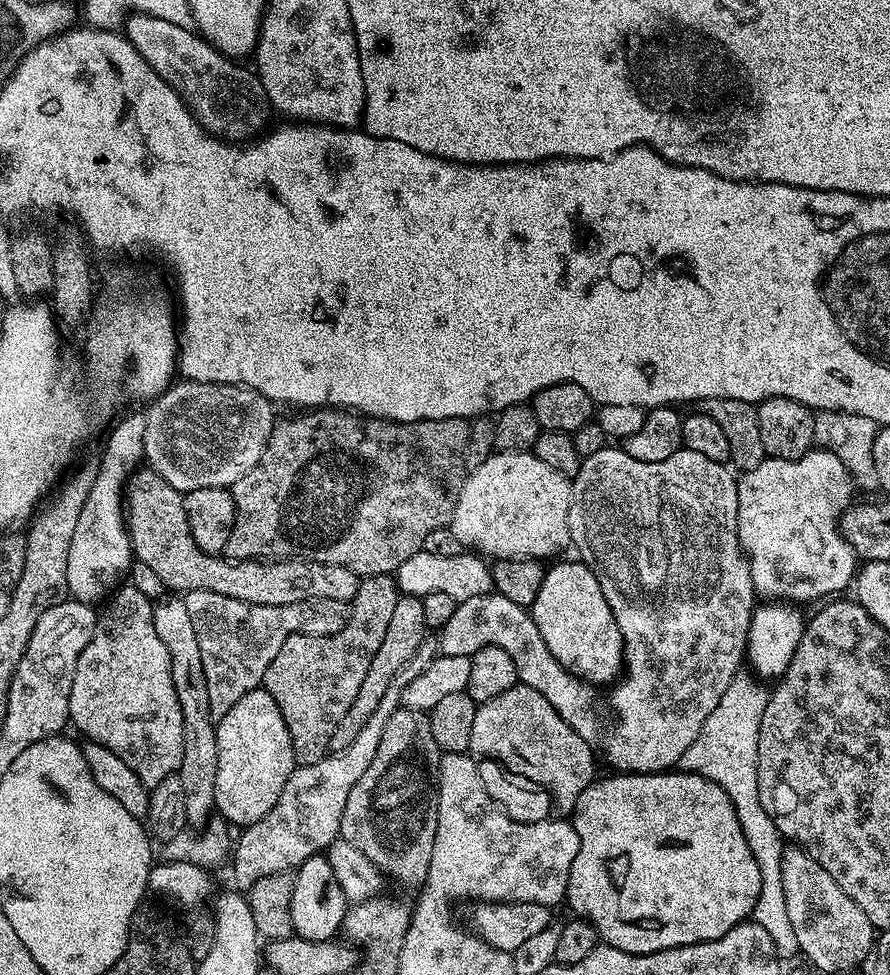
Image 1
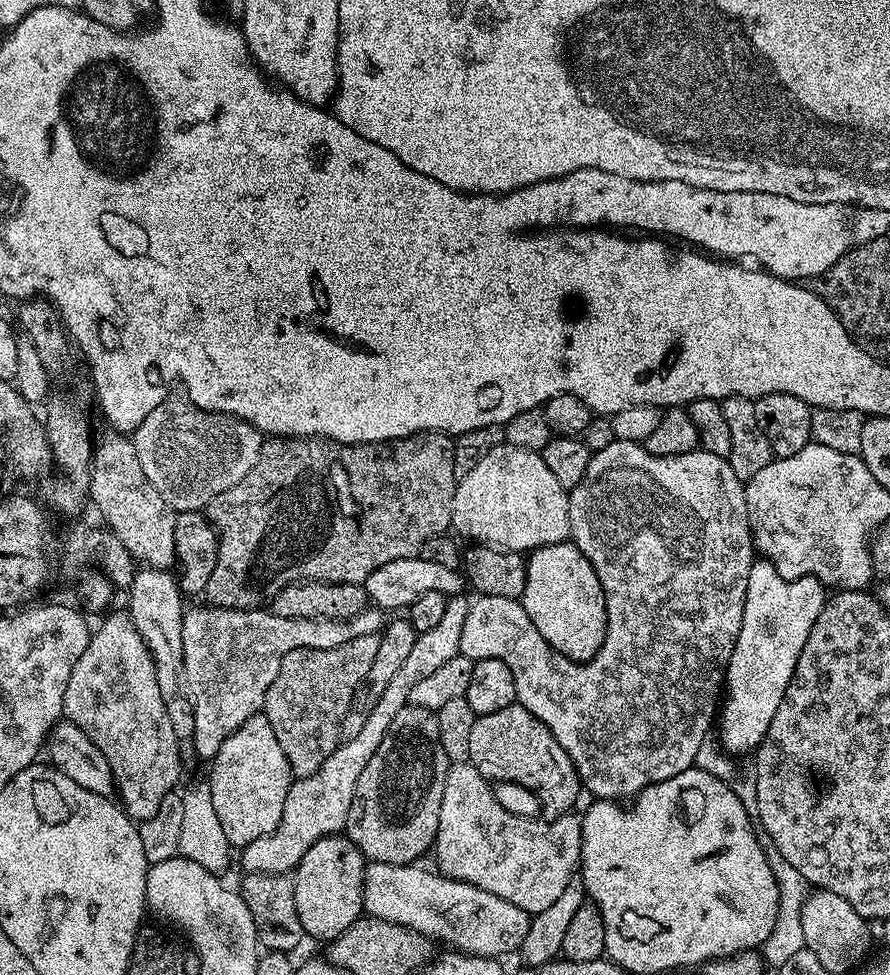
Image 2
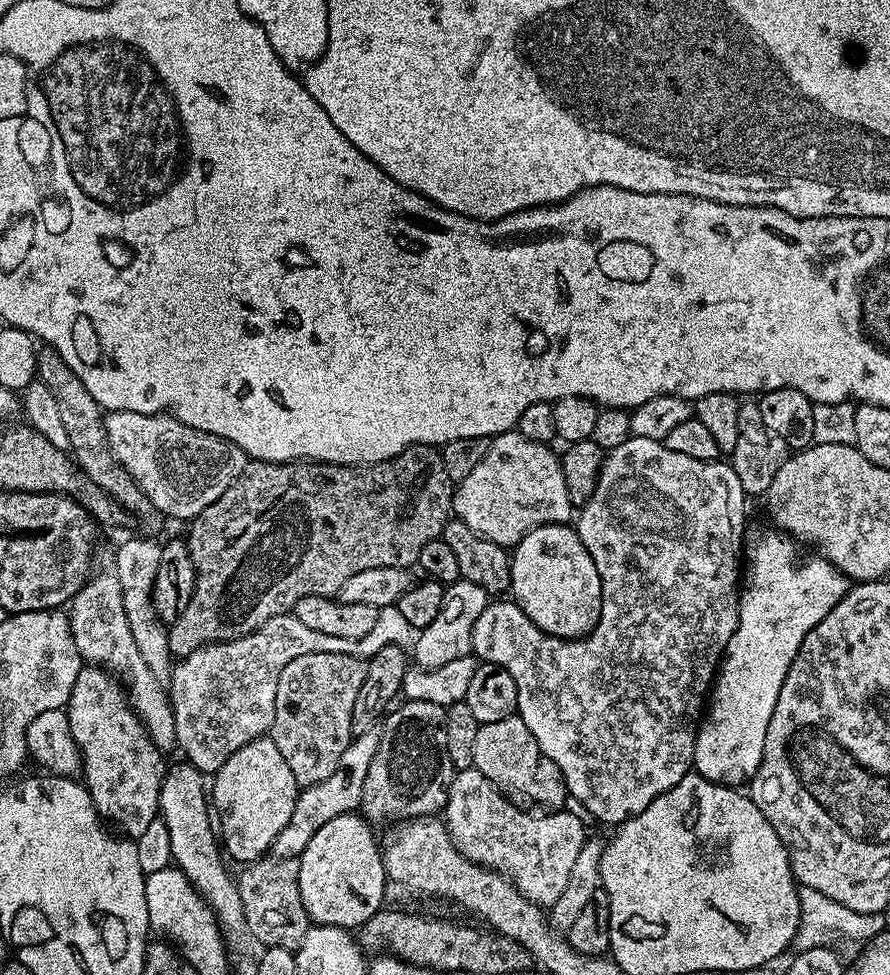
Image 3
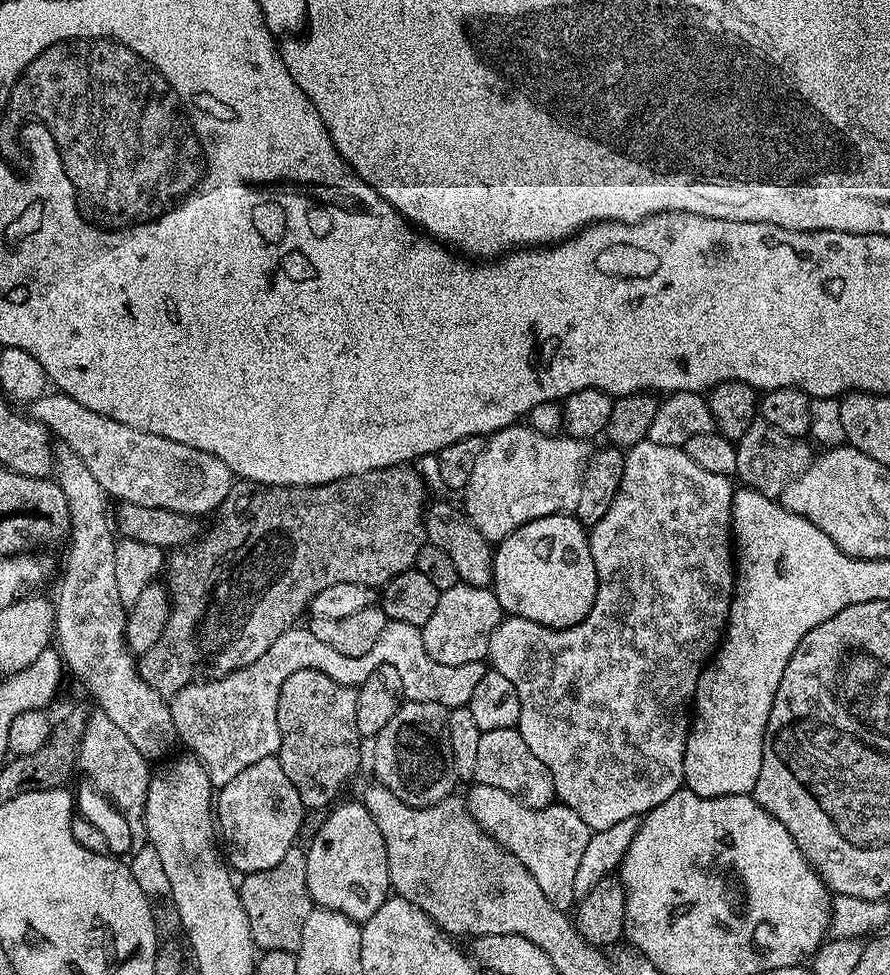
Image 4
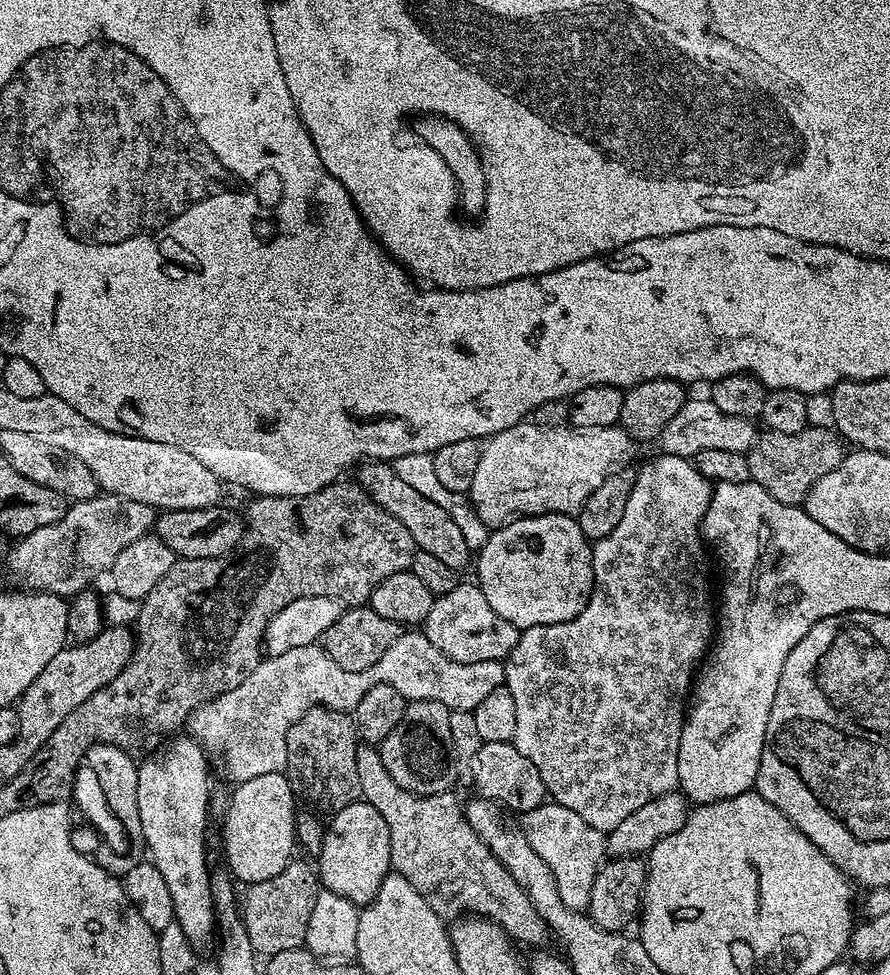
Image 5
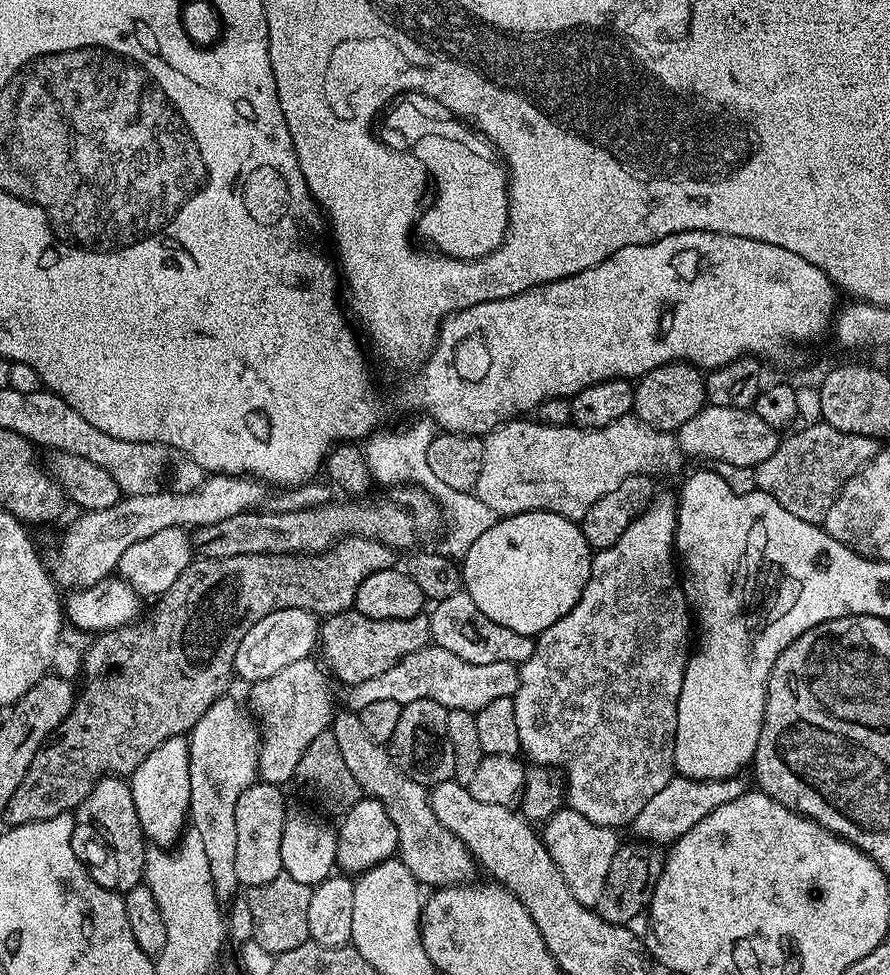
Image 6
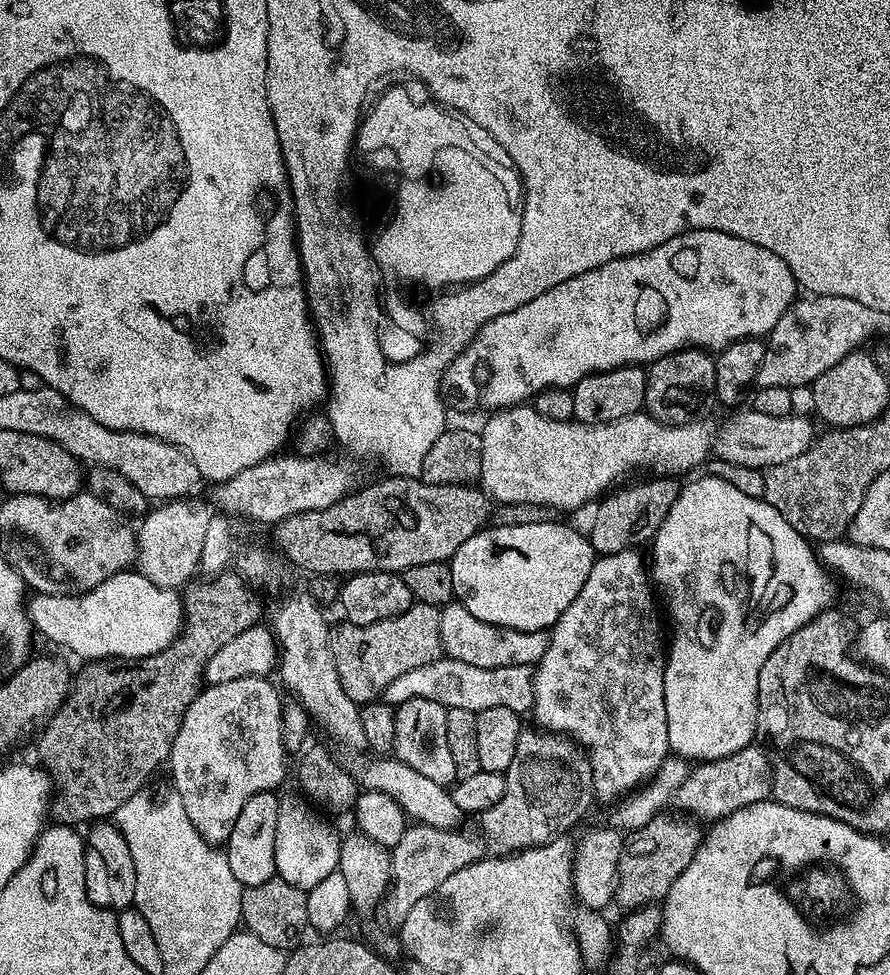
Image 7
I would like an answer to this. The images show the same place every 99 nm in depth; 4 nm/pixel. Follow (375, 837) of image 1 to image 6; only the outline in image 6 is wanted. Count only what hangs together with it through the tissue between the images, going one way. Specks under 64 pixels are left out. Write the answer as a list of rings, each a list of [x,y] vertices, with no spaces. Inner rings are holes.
[[[419,700],[403,705],[390,741],[392,761],[402,774],[425,786],[435,786],[455,777],[454,746],[446,734],[448,709],[433,700]]]

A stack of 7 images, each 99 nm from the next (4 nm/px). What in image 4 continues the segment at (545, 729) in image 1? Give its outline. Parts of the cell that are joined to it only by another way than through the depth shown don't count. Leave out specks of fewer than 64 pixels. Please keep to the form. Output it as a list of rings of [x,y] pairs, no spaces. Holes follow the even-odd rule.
[[[519,727],[506,730],[490,730],[482,732],[478,738],[478,766],[475,779],[486,786],[496,786],[498,790],[506,790],[515,800],[527,808],[547,808],[556,800],[556,787],[552,781],[550,770],[526,746]]]

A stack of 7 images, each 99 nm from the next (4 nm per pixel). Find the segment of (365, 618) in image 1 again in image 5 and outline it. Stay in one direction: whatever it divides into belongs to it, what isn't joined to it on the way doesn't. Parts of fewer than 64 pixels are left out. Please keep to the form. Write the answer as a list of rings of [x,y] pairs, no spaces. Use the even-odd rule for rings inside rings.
[[[313,706],[306,715],[298,718],[298,722],[292,724],[292,729],[286,736],[286,775],[291,780],[293,789],[303,799],[305,796],[313,804],[309,804],[313,809],[321,813],[328,812],[327,814],[335,814],[361,799],[356,761],[357,747],[356,722],[349,713]]]

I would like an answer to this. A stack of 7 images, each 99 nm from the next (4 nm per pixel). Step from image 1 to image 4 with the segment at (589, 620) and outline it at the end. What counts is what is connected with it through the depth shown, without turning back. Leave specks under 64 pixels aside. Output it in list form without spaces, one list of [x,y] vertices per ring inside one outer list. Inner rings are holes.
[[[572,514],[543,516],[514,530],[505,540],[495,545],[492,553],[494,578],[490,585],[500,603],[501,613],[521,616],[547,628],[569,628],[580,624],[594,606],[600,575],[596,572],[594,558],[590,554],[589,533]]]

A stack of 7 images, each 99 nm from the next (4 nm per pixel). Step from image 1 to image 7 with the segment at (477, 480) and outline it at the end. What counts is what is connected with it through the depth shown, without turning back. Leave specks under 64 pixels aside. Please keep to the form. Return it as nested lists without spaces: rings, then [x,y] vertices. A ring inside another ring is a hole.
[[[530,406],[502,408],[489,416],[492,417],[480,432],[482,470],[478,484],[497,505],[541,504],[544,508],[572,512],[583,504],[599,501],[615,480],[622,479],[635,468],[653,468],[656,471],[653,473],[668,478],[683,477],[683,472],[695,473],[695,468],[709,459],[714,448],[714,432],[707,428],[707,423],[659,424],[644,410],[605,424],[582,424],[576,420],[553,422],[550,418],[542,418],[542,414]]]

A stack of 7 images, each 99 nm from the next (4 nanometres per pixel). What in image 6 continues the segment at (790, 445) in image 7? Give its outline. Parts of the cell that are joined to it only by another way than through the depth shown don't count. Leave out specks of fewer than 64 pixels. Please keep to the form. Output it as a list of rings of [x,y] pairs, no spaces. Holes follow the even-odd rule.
[[[708,404],[701,412],[694,414],[690,422],[686,422],[675,433],[678,446],[685,457],[711,462],[730,462],[734,466],[746,466],[756,469],[759,464],[766,462],[774,450],[778,450],[782,439],[777,429],[766,426],[762,418],[754,410],[746,408],[727,408]]]

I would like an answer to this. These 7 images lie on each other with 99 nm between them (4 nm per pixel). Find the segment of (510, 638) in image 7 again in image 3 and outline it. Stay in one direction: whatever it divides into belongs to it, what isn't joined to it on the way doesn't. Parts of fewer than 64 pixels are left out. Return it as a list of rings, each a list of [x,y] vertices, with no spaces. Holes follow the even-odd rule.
[[[458,579],[444,589],[442,610],[434,617],[430,626],[419,629],[416,645],[410,648],[410,656],[418,668],[441,668],[446,662],[454,662],[454,658],[462,658],[472,652],[472,635],[474,622],[482,615],[482,610],[490,603],[490,594],[482,590],[482,586],[474,586],[474,582]]]

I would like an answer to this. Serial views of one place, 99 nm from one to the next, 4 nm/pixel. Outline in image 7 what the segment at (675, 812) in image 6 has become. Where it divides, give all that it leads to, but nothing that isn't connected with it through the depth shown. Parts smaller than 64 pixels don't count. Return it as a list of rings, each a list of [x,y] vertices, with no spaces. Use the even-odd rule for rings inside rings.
[[[759,743],[747,744],[742,750],[726,758],[700,762],[689,771],[686,782],[672,793],[670,804],[677,813],[687,814],[697,821],[715,822],[742,810],[754,802],[762,802],[772,795],[772,762],[769,753]]]

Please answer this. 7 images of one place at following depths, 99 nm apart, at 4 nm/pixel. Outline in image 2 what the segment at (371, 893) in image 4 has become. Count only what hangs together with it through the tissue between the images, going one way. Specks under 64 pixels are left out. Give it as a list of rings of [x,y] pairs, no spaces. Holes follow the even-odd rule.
[[[347,835],[327,836],[302,858],[294,870],[294,902],[298,902],[298,918],[302,918],[305,937],[331,942],[350,929],[364,912],[364,870],[366,857]]]

